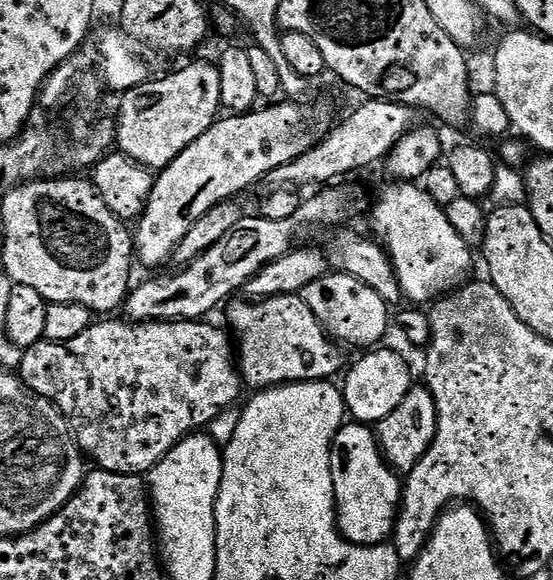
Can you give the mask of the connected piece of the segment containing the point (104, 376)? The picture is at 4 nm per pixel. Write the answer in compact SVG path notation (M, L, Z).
M112 318L101 319L104 320L101 324L99 322L89 324L86 330L82 330L82 334L78 334L78 338L70 338L65 344L41 342L33 346L33 348L27 349L21 355L24 357L20 360L20 372L18 371L18 376L29 392L39 396L41 400L48 400L64 415L81 453L91 463L93 460L96 463L93 465L97 469L105 472L147 474L151 472L152 467L168 453L168 449L176 444L177 441L189 435L193 429L207 429L211 425L212 419L218 413L225 412L226 409L233 407L237 403L236 399L240 396L240 388L242 389L242 376L238 371L237 365L234 363L233 353L232 356L228 353L227 336L219 332L218 329L204 324L208 322L197 322L192 318L185 321L161 320L159 322L125 322L123 319L121 319L122 321L108 319Z

